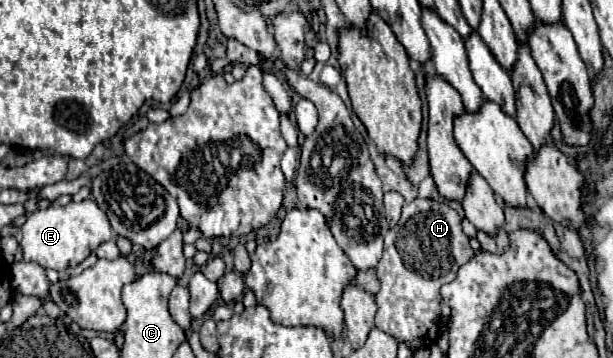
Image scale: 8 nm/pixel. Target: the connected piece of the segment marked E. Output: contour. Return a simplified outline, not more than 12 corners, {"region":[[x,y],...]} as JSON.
{"region":[[95,200],[49,206],[21,226],[25,262],[79,266],[113,228]]}

